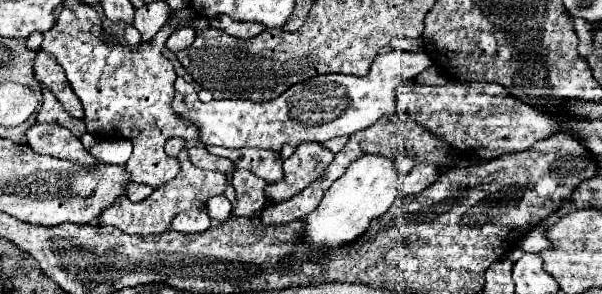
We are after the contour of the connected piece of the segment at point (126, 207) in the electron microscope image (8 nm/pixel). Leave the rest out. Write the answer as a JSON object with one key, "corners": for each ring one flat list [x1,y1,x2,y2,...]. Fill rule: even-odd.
{"corners":[[181,149,179,153,179,163,181,163,181,171,175,179,163,183,161,187,157,187,147,199,133,203,127,195,117,197,117,201,113,201,113,205,109,205,109,209,105,213,101,213,101,217,97,217,97,225,105,227,105,225,113,225,125,233,135,233,139,237,149,237,149,235,157,235,163,233,167,229,171,229,171,221,175,215,189,211,189,209,199,209,205,207,205,201,209,197,217,197,225,193,227,187,227,177,225,173,219,171,205,171,195,167,189,161,187,149]]}

